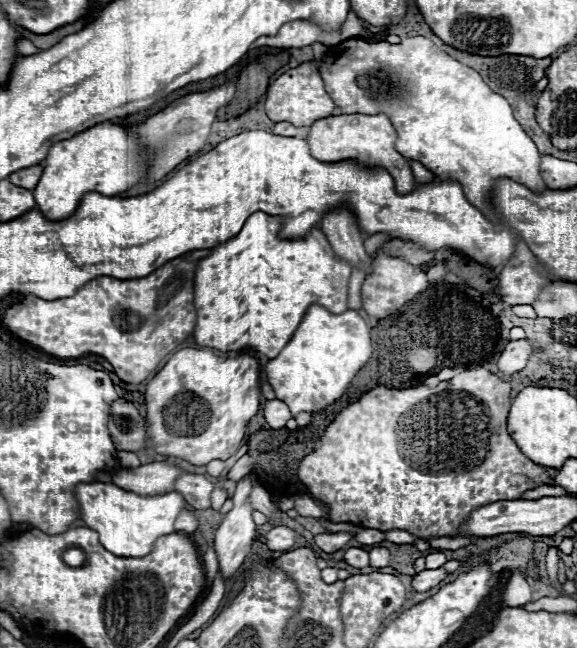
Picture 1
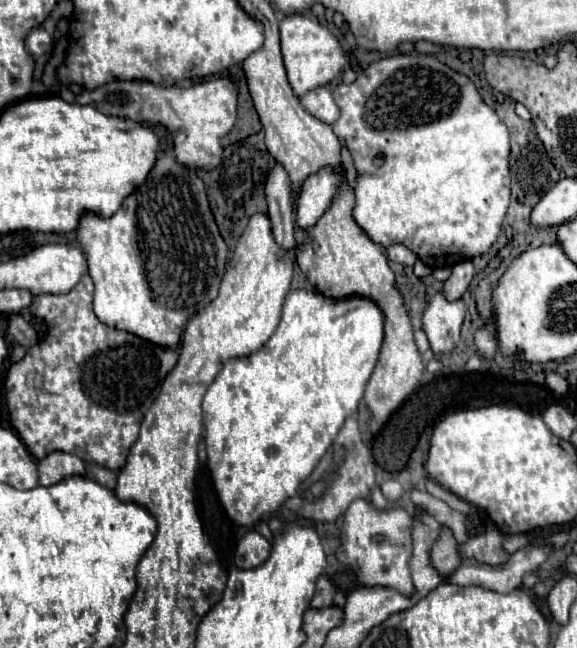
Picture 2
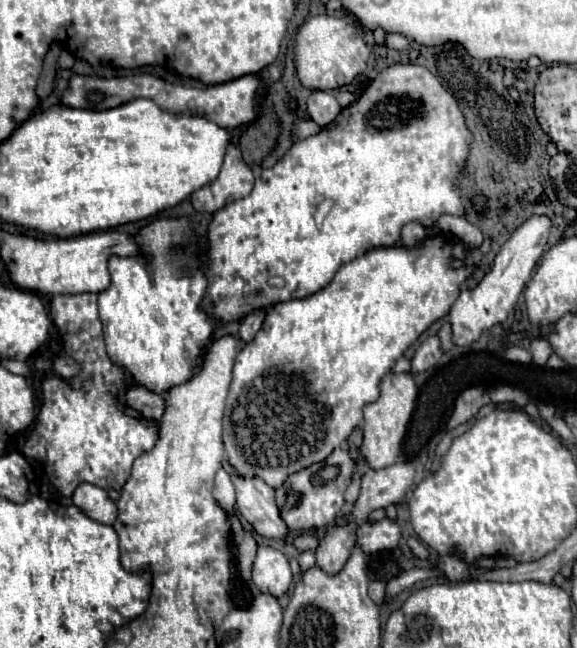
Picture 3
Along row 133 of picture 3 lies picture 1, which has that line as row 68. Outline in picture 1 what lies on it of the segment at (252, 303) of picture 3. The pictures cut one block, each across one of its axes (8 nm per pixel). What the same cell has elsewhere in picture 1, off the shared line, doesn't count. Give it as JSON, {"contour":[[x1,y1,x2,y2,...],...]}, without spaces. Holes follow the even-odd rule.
{"contour":[[424,36,404,38,400,44,370,44,356,38,346,40,326,52,326,56,318,62,318,72,324,78,326,92,334,104,342,108,342,114,386,114,398,132,398,152,410,160,426,164,426,168,430,168,430,172,436,176,442,176,442,180,458,180,458,184,462,184,464,196,488,220,494,220,490,204,490,188,494,186,494,180,506,176,526,184,526,188,534,188,534,192,542,192,542,188,546,188,546,182,540,176,540,154,534,142,512,116,510,104,500,94,492,92,476,70,438,50,432,40]]}

